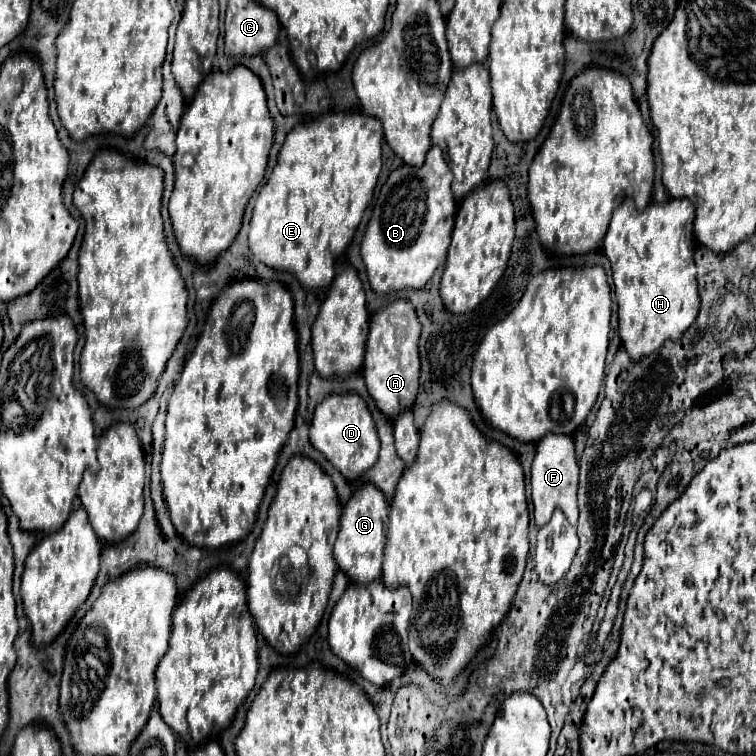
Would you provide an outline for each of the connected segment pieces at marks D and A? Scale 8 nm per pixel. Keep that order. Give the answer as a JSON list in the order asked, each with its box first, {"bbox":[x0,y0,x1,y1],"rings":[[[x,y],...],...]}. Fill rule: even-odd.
[{"bbox":[309,395,379,481],"rings":[[[329,395],[329,399],[319,403],[313,413],[309,441],[347,481],[353,481],[371,469],[379,457],[377,429],[365,401],[359,395]]]},{"bbox":[361,299,421,421],"rings":[[[405,299],[391,303],[371,317],[371,331],[365,349],[365,371],[361,373],[365,377],[369,395],[375,399],[377,409],[391,421],[395,421],[395,417],[405,409],[413,407],[419,393],[419,333],[421,323],[411,303]]]}]

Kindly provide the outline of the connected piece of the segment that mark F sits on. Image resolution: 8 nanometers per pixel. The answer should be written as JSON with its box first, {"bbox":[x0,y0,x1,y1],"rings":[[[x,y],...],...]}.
{"bbox":[531,435,579,527],"rings":[[[545,435],[537,443],[537,453],[531,467],[531,499],[535,507],[535,523],[543,527],[549,523],[555,509],[561,509],[571,525],[577,523],[577,483],[579,483],[579,463],[575,457],[573,439],[569,435]]]}

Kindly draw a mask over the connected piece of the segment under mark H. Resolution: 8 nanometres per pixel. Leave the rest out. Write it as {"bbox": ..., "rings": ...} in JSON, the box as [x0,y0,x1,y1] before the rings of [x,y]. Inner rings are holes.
{"bbox":[603,199,699,361],"rings":[[[625,199],[623,205],[619,205],[615,211],[613,211],[613,219],[611,219],[611,225],[609,225],[609,231],[605,235],[605,241],[603,241],[603,253],[609,257],[611,261],[611,269],[613,269],[613,281],[615,281],[615,295],[617,295],[617,303],[619,303],[619,337],[621,337],[621,343],[625,347],[625,351],[629,353],[629,357],[633,361],[639,361],[643,359],[645,355],[651,355],[653,351],[657,351],[665,341],[679,341],[683,337],[683,333],[691,327],[691,323],[695,321],[697,313],[699,313],[699,293],[697,293],[697,269],[695,269],[695,263],[693,261],[683,261],[681,255],[679,255],[679,241],[681,241],[681,235],[685,231],[685,227],[693,221],[693,205],[687,201],[687,199],[671,199],[669,203],[651,203],[645,211],[637,211],[633,207],[633,199]]]}

